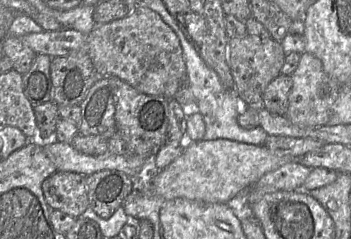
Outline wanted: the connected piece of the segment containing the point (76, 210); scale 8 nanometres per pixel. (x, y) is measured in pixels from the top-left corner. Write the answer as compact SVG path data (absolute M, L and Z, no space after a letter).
M56 171L42 183L44 199L52 210L78 218L89 207L86 176Z

